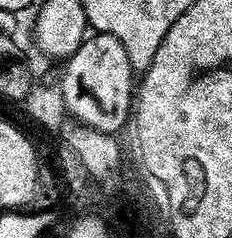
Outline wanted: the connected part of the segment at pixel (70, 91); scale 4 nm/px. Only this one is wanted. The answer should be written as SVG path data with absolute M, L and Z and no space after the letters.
M104 33L88 36L75 53L66 58L64 65L67 66L63 69L61 86L66 112L78 124L88 125L102 133L118 134L118 129L126 121L128 124L133 109L133 70L121 39L113 39L113 35Z

